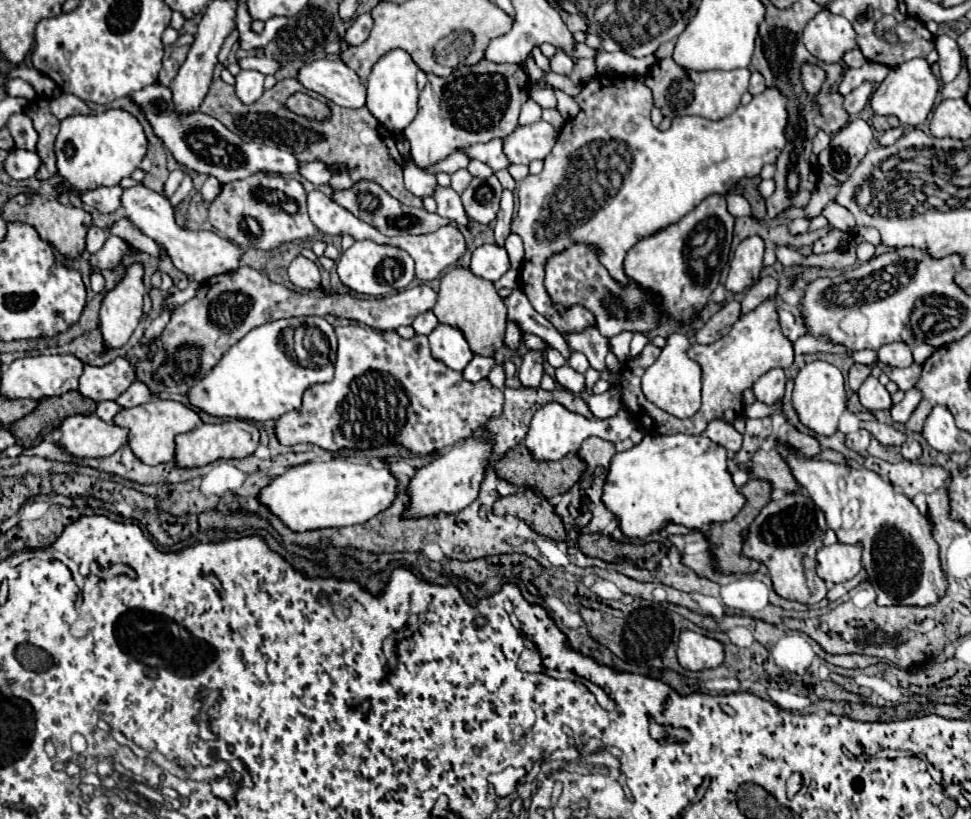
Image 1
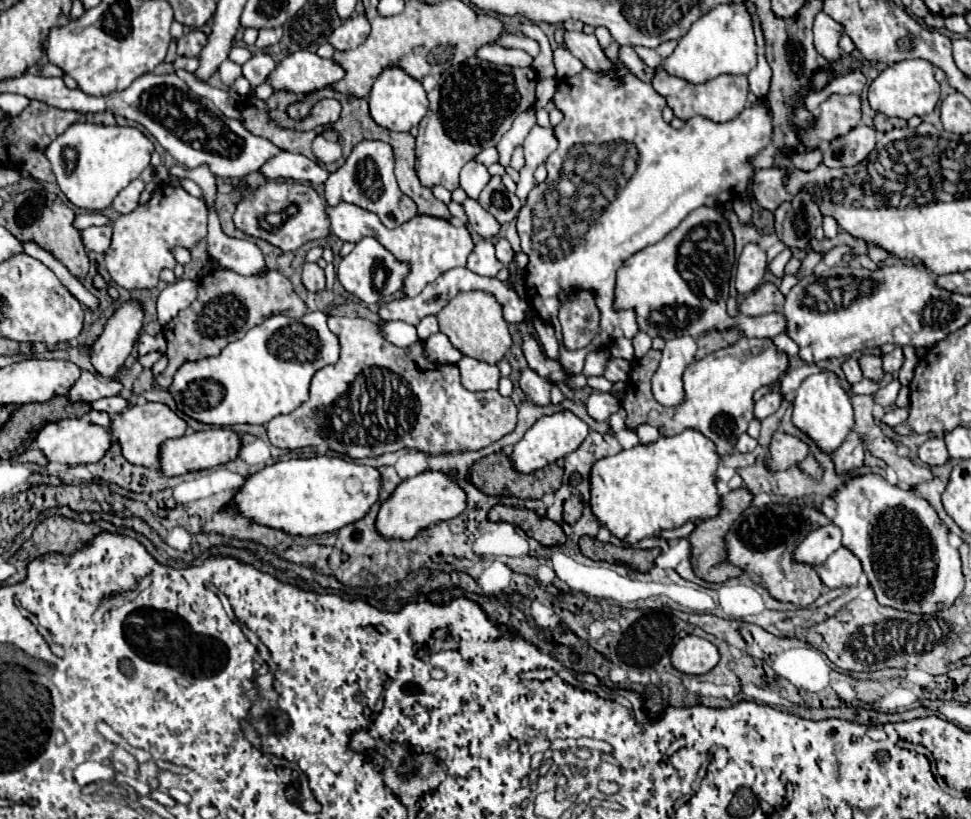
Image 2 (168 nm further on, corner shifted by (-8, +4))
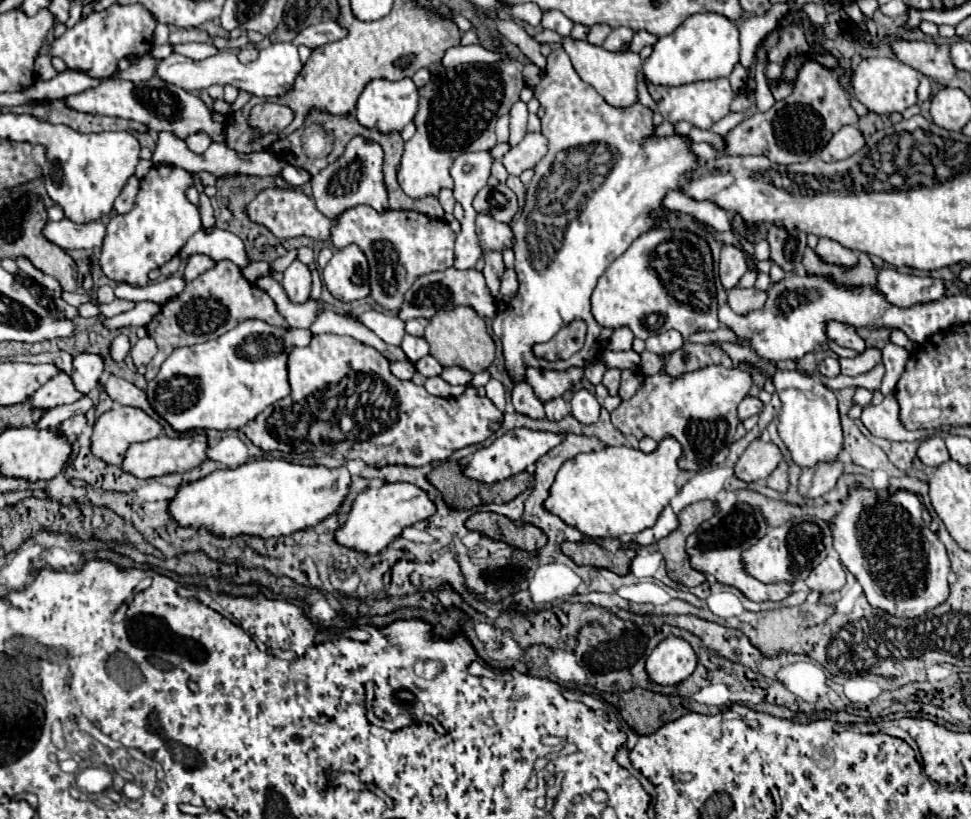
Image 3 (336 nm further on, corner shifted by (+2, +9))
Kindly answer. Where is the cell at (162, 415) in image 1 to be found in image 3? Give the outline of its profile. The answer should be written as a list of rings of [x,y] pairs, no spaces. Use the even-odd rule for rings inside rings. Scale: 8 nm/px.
[[[115,404],[109,412],[105,412],[103,416],[97,418],[95,426],[93,426],[93,436],[91,436],[91,452],[109,462],[109,464],[115,464],[115,466],[121,466],[125,454],[127,454],[127,448],[133,444],[133,442],[145,442],[145,440],[151,440],[151,438],[157,438],[159,434],[163,432],[163,426],[153,420],[145,410],[141,408],[133,408],[133,406],[121,406],[121,404]]]

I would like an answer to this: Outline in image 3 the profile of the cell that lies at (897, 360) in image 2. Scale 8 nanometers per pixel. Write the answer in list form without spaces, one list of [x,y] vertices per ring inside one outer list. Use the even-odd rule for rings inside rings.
[[[873,346],[855,358],[839,358],[839,362],[841,362],[841,374],[859,376],[881,364],[881,348]]]

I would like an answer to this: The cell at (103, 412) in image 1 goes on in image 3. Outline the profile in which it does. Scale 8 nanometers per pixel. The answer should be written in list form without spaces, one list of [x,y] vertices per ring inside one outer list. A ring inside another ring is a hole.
[[[79,414],[79,416],[73,416],[73,418],[65,420],[59,428],[61,428],[61,432],[65,432],[71,440],[75,440],[85,426],[87,426],[87,418],[85,418],[85,414]]]

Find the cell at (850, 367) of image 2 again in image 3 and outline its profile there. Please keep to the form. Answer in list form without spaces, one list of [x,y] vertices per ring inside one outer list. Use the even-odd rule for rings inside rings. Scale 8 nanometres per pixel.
[[[827,356],[821,364],[819,364],[819,372],[827,378],[835,378],[841,374],[841,366],[839,366],[839,360],[835,356]]]

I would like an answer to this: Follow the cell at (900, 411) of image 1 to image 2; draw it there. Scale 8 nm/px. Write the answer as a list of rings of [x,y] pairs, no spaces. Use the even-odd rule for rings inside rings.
[[[895,407],[895,409],[887,411],[887,413],[881,417],[881,421],[883,421],[885,425],[893,427],[893,425],[899,425],[899,423],[903,423],[903,421],[907,419],[907,415],[909,415],[909,409],[907,409],[907,407],[905,407],[905,409],[899,409],[899,407]]]

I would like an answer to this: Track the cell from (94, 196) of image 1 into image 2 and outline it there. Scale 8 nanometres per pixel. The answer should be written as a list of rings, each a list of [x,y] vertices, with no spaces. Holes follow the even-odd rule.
[[[141,179],[131,181],[131,183],[115,197],[115,201],[113,201],[111,207],[113,207],[117,213],[131,213],[131,211],[137,207],[143,189],[145,189],[145,183],[143,183]]]

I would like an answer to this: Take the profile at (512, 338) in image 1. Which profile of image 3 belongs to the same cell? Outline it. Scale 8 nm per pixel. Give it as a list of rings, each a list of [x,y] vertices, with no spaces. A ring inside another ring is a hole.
[[[527,366],[527,382],[533,386],[537,398],[541,402],[551,400],[553,396],[563,396],[573,386],[577,388],[583,370],[581,368],[569,368],[569,370],[539,370],[533,366]]]

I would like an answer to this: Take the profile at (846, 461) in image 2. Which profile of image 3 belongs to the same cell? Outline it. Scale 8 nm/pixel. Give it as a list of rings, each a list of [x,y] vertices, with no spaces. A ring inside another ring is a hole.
[[[839,458],[825,464],[817,464],[815,468],[809,468],[807,472],[803,470],[799,480],[799,492],[807,498],[817,498],[829,492],[841,474],[843,474],[843,462]]]

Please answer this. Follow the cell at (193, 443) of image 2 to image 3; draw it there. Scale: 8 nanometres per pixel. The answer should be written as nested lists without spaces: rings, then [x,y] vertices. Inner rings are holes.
[[[189,434],[189,436],[179,436],[179,438],[157,436],[147,442],[131,444],[123,460],[123,468],[125,472],[137,478],[155,478],[155,476],[163,476],[171,472],[187,472],[207,460],[207,448],[209,448],[209,442],[205,434]]]

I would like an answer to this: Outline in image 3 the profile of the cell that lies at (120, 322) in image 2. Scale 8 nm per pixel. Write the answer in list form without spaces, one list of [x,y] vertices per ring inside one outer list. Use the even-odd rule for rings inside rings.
[[[81,352],[73,360],[73,384],[77,384],[77,390],[87,394],[99,384],[99,378],[103,374],[103,358],[101,354],[93,352]]]

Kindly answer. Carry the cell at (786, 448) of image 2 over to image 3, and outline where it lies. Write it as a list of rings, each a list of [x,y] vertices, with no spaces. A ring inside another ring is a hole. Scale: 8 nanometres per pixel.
[[[757,438],[749,444],[749,448],[739,458],[735,466],[735,476],[745,482],[765,480],[781,460],[783,460],[783,454],[777,444],[763,442],[761,438]]]

